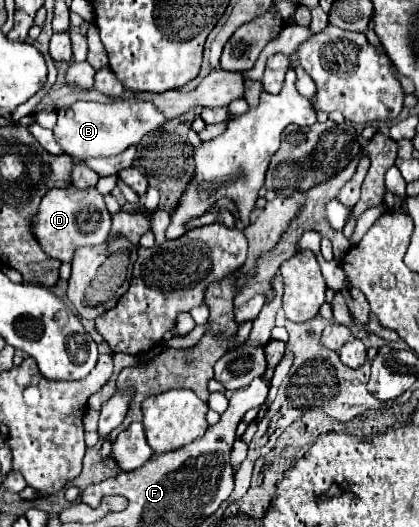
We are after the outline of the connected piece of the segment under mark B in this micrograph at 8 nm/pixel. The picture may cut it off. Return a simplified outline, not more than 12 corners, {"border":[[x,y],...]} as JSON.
{"border":[[129,92],[75,102],[53,128],[77,160],[115,156],[165,124]]}

